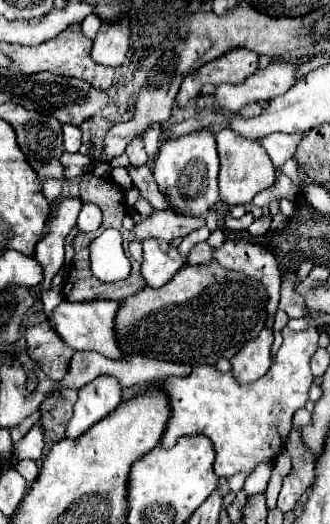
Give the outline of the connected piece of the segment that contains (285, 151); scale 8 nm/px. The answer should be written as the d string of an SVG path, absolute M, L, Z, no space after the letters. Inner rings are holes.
M274 133L274 135L268 135L266 139L260 139L258 143L266 149L266 153L270 155L272 163L274 163L274 169L280 171L284 161L288 161L294 151L296 151L296 143L300 143L304 133L296 133L296 135L284 135L284 133Z

